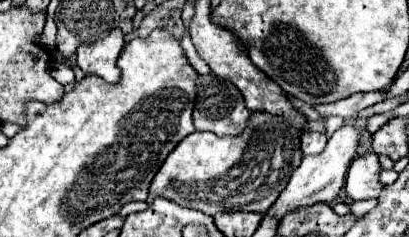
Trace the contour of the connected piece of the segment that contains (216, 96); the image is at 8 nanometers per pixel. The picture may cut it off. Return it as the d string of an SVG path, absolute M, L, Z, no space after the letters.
M199 75L197 81L197 101L193 109L193 123L199 131L213 131L217 135L237 135L247 125L247 117L251 111L245 107L243 95L229 83L219 79L217 75Z

